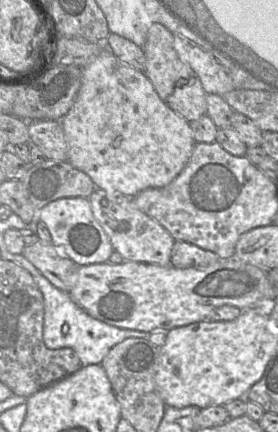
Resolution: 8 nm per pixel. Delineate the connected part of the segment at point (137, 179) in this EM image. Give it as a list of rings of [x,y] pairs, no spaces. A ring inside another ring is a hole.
[[[107,47],[82,68],[82,83],[68,113],[61,119],[68,161],[86,173],[97,188],[136,196],[147,188],[168,185],[183,170],[196,141],[190,122],[161,100],[144,72],[121,62]]]

